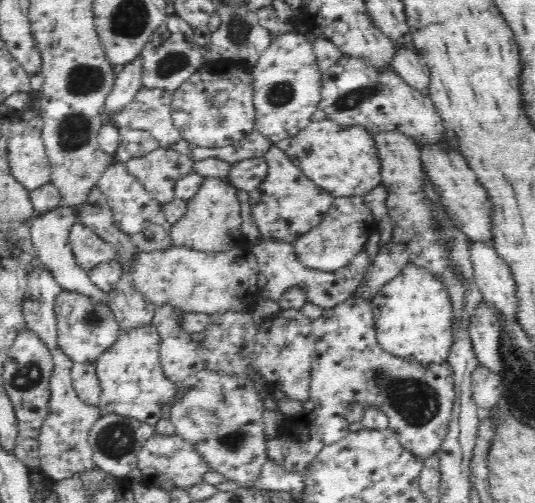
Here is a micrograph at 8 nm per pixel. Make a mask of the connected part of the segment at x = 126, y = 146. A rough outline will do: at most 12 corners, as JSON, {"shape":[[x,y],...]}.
{"shape":[[125,130],[113,157],[127,162],[159,147],[150,132]]}

